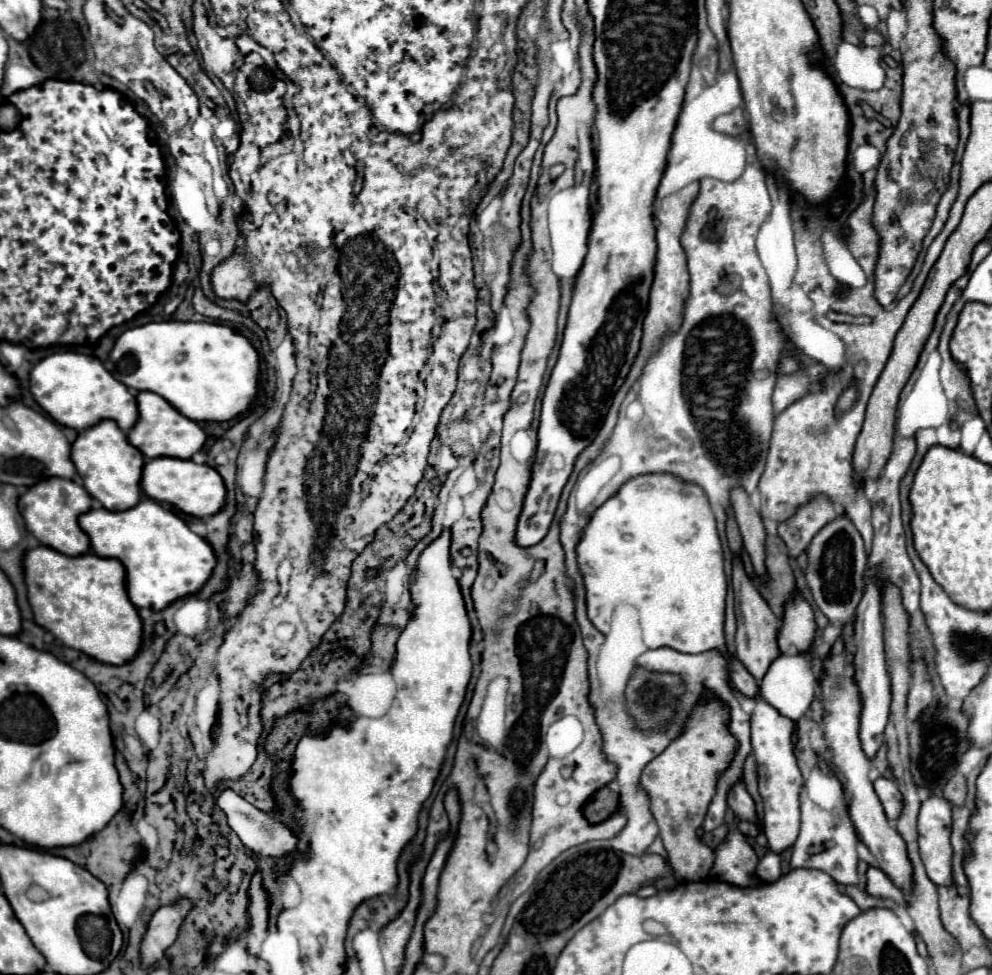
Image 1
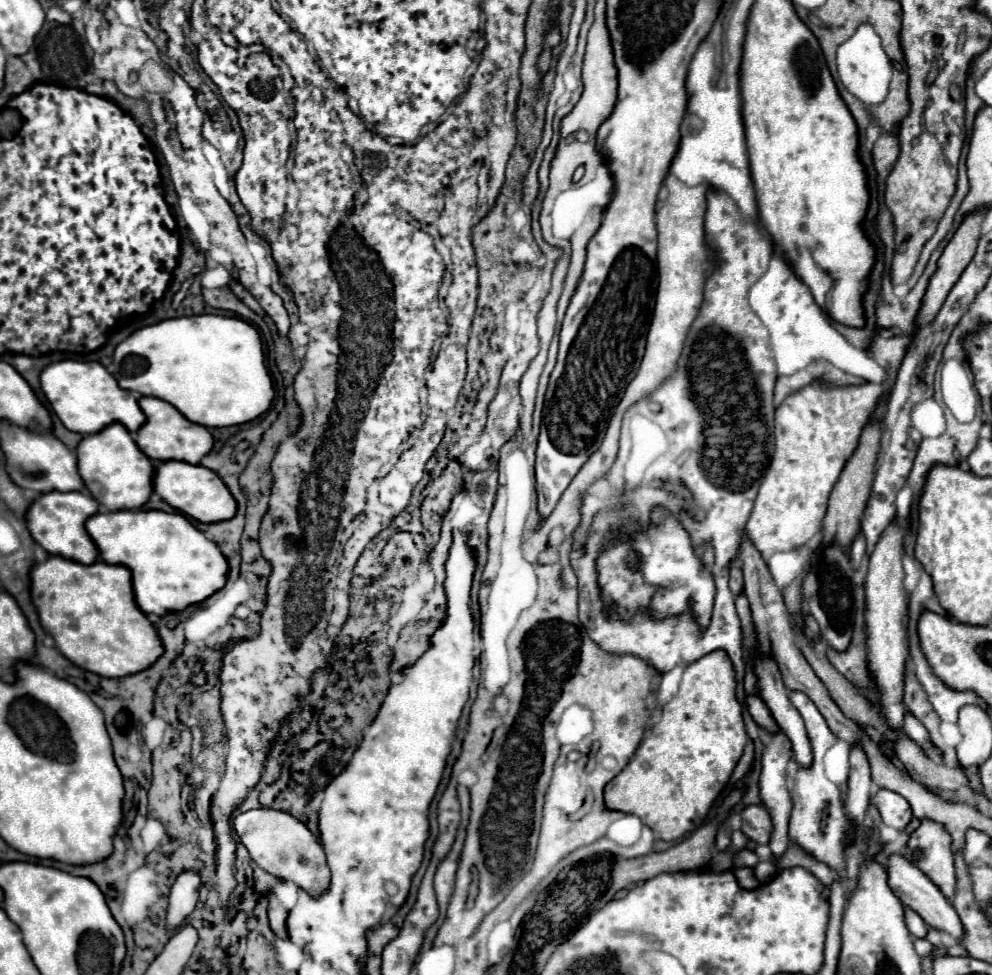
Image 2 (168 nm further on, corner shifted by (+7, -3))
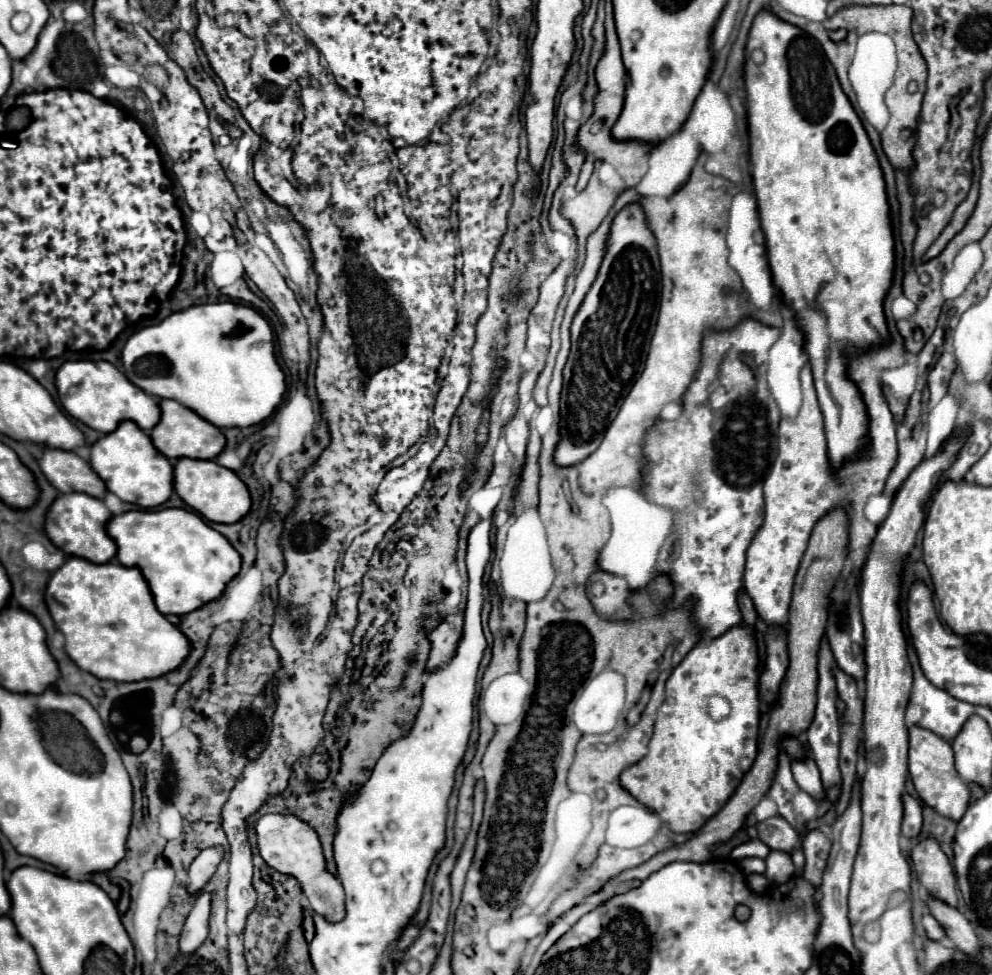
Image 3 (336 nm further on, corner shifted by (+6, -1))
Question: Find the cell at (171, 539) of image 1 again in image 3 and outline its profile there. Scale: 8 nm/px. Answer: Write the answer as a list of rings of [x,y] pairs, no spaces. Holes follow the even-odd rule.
[[[127,511],[109,519],[107,533],[117,543],[115,559],[125,567],[141,569],[153,601],[163,615],[185,615],[217,599],[241,569],[239,553],[193,511]],[[157,551],[171,551],[171,555]]]

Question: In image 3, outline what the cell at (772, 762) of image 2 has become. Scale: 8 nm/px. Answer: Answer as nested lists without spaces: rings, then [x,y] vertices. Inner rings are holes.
[[[771,851],[767,861],[767,871],[765,877],[771,883],[785,883],[795,875],[795,865],[791,861],[791,855],[787,851]]]

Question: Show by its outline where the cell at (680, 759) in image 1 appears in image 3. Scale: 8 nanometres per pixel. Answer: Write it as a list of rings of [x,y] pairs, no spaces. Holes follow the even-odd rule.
[[[741,589],[737,599],[740,610],[743,611],[745,627],[733,627],[733,629],[729,629],[725,635],[721,635],[721,637],[717,637],[717,639],[709,639],[709,641],[703,641],[701,645],[695,645],[695,647],[687,653],[687,657],[673,669],[673,673],[671,673],[671,677],[667,679],[667,685],[665,685],[665,701],[663,701],[663,705],[657,709],[655,731],[653,731],[653,737],[651,737],[651,741],[649,741],[649,751],[647,751],[647,755],[645,755],[641,761],[637,761],[635,765],[629,765],[627,769],[623,769],[623,773],[619,775],[621,787],[623,787],[625,791],[629,791],[629,793],[631,793],[639,803],[643,803],[647,809],[651,809],[653,813],[657,813],[657,817],[661,819],[661,823],[665,823],[673,833],[695,833],[695,831],[699,831],[699,829],[703,827],[703,823],[705,823],[709,817],[713,817],[713,815],[725,805],[725,801],[733,795],[733,791],[737,789],[739,781],[741,781],[743,775],[749,771],[749,767],[753,765],[755,755],[757,755],[757,733],[759,733],[759,697],[757,697],[757,691],[759,691],[759,689],[757,689],[757,681],[759,681],[759,673],[757,673],[757,649],[755,649],[755,639],[753,639],[753,635],[751,635],[751,627],[755,627],[755,623],[759,621],[759,615],[757,615],[757,611],[755,611],[755,607],[753,607],[753,601],[751,601],[751,597],[747,595],[746,591]],[[711,695],[721,695],[721,697],[727,699],[729,705],[731,705],[729,715],[723,717],[721,721],[715,721],[715,719],[709,715],[709,711],[707,711],[707,699],[709,699]]]

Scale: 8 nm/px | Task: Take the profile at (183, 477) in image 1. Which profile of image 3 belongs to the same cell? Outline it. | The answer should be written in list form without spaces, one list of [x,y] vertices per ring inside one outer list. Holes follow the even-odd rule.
[[[179,459],[173,469],[173,489],[175,493],[199,515],[213,523],[237,523],[249,513],[251,497],[245,483],[231,471],[215,461],[201,461],[201,459]]]

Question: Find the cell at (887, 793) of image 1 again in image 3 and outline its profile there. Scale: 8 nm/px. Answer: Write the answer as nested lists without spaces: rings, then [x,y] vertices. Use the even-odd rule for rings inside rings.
[[[903,795],[903,823],[901,823],[901,833],[905,837],[917,837],[921,831],[921,805],[915,797]]]

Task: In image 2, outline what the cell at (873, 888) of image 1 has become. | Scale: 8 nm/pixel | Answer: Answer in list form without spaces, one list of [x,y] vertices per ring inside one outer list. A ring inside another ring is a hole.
[[[906,909],[906,925],[908,925],[910,933],[916,935],[916,937],[924,937],[924,935],[928,933],[928,925],[926,925],[924,919],[922,919],[916,911],[912,911],[912,909]]]

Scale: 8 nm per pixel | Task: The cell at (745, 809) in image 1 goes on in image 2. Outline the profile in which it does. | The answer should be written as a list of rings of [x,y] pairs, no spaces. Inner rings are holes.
[[[750,805],[742,811],[742,833],[758,845],[768,845],[772,835],[772,817],[762,805]]]

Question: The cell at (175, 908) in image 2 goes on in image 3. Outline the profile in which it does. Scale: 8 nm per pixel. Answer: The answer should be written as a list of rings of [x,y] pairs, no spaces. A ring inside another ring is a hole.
[[[211,847],[211,849],[203,849],[195,861],[189,867],[189,883],[187,883],[187,891],[191,895],[199,893],[201,887],[211,879],[211,875],[215,873],[219,861],[221,861],[223,849],[221,847]]]

